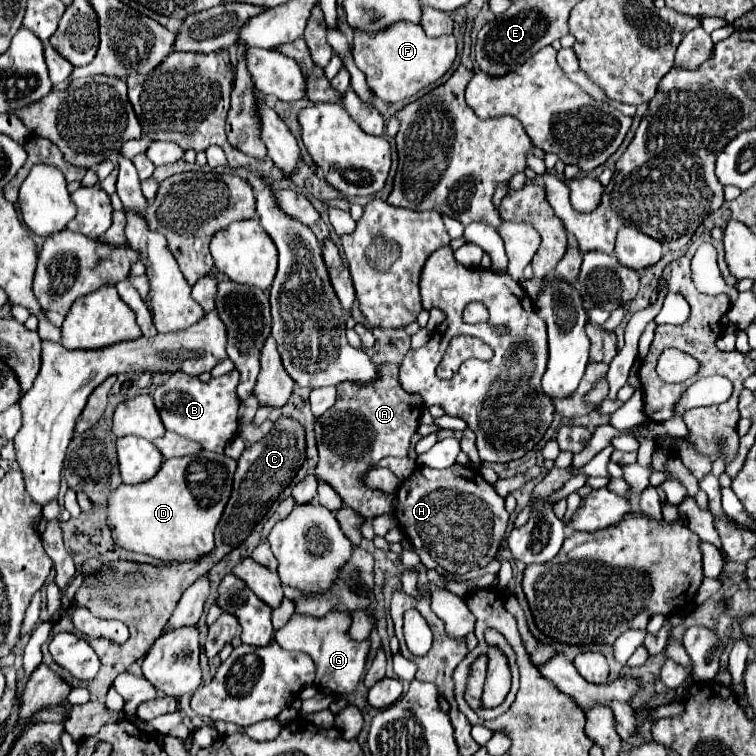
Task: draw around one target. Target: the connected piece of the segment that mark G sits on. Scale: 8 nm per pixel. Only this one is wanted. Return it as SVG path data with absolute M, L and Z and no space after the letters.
M330 610L324 618L312 618L308 614L292 614L286 626L276 630L274 640L288 652L308 654L316 664L314 686L320 692L328 692L338 698L356 690L364 674L366 658L370 652L370 638L356 642L348 636L350 624L352 624L352 618L350 618L350 612L346 610Z

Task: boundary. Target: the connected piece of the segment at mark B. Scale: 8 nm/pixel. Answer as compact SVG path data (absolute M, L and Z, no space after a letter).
M236 370L220 378L210 378L208 382L202 382L196 376L188 376L184 372L174 372L162 386L154 390L152 398L166 430L198 442L204 450L220 454L224 452L226 444L234 438L238 428L240 398L236 394L236 386Z

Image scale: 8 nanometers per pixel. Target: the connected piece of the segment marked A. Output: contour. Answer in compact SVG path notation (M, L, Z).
M380 364L380 378L376 378L376 382L372 382L372 386L356 386L356 382L342 382L338 386L338 396L336 396L336 404L326 410L322 416L316 418L314 424L314 434L316 434L316 442L318 442L318 464L316 464L316 476L318 480L324 480L326 484L330 484L336 494L344 500L346 506L350 506L352 510L356 510L358 514L366 516L366 518L376 518L382 514L392 514L394 512L394 502L396 496L394 494L386 494L382 490L370 490L368 486L364 486L362 476L366 476L366 472L376 466L382 458L386 456L406 456L408 446L412 436L416 434L418 428L418 420L422 416L422 398L408 394L400 380L398 380L398 372L400 372L400 364Z

